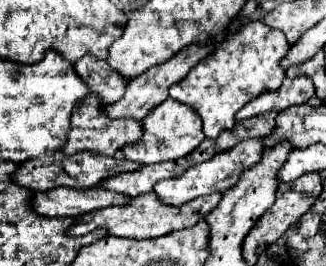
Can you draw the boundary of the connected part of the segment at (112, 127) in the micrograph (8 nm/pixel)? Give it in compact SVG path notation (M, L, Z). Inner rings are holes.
M90 93L90 97L84 97L84 105L80 105L80 109L76 109L76 113L72 113L72 127L68 133L68 141L66 141L64 149L60 149L60 151L64 151L66 155L90 151L90 153L114 157L116 151L120 151L124 145L134 145L136 141L140 141L140 137L142 137L142 123L138 123L134 119L106 117L102 113L102 105L100 105L98 97L94 93Z

